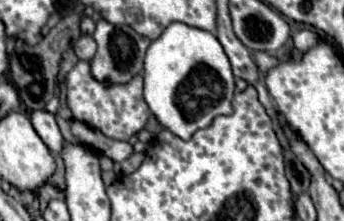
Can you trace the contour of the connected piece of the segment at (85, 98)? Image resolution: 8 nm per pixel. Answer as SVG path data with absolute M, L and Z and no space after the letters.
M89 60L77 62L65 76L67 86L67 106L73 112L73 118L85 122L87 126L101 130L105 136L115 140L129 140L147 124L151 110L143 100L141 76L133 76L125 86L113 86L111 82L97 82L89 70Z

